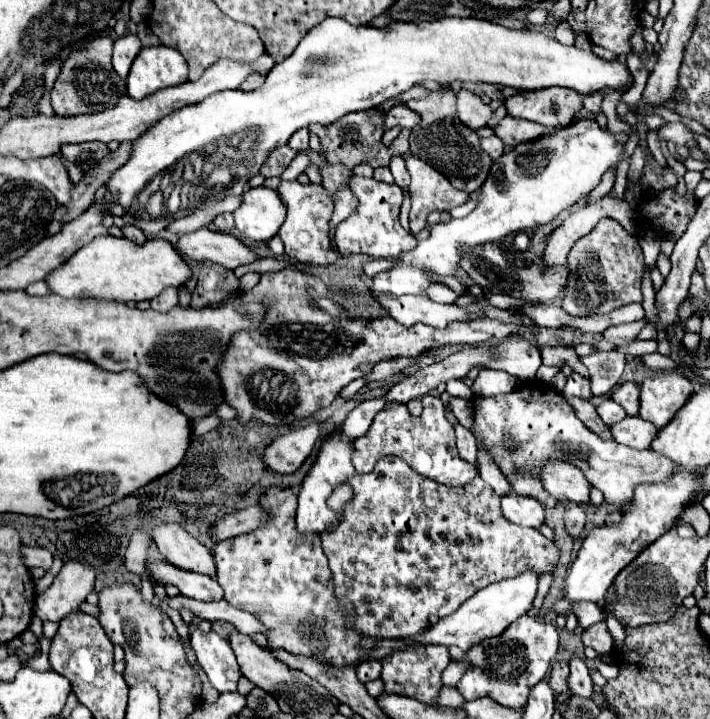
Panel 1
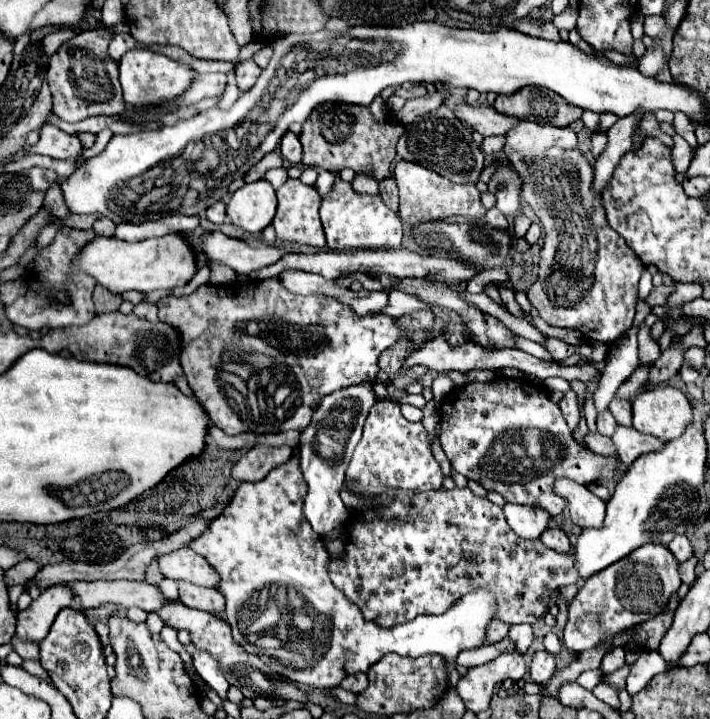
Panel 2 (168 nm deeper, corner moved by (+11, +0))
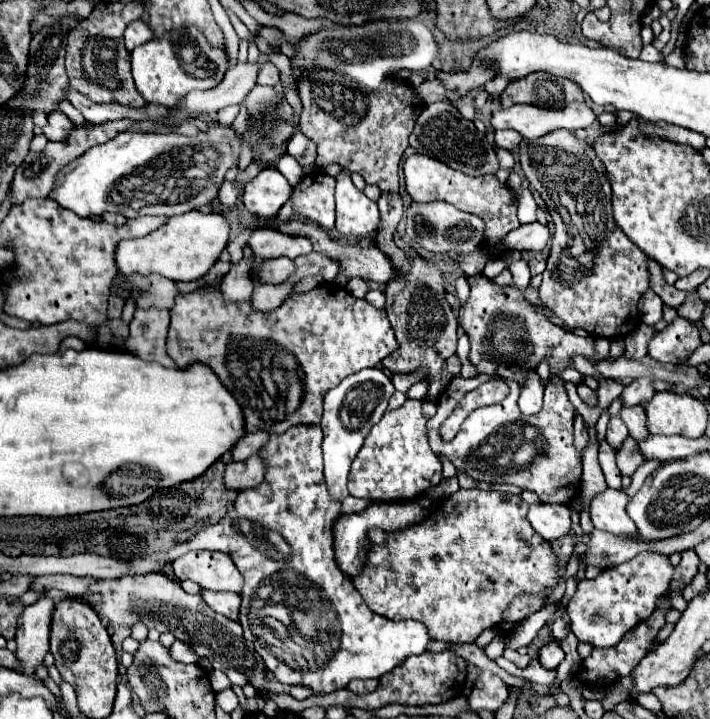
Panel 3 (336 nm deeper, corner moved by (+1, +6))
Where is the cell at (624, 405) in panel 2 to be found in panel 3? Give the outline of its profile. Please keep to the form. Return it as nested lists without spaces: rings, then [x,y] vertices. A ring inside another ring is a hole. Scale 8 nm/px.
[[[623,406],[621,410],[621,418],[629,428],[629,436],[631,438],[647,438],[649,430],[645,426],[645,410],[643,406]]]

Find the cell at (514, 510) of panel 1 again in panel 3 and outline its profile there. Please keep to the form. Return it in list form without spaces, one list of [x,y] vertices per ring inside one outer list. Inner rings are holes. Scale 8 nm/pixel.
[[[531,504],[527,512],[529,524],[535,532],[547,540],[555,540],[571,530],[571,510],[569,506],[559,504]]]

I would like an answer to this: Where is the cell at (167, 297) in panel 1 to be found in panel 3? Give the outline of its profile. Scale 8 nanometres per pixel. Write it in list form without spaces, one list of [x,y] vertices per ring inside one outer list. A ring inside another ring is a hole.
[[[139,308],[131,320],[131,338],[127,340],[127,350],[143,360],[159,362],[165,368],[177,368],[165,350],[167,328],[169,310]]]

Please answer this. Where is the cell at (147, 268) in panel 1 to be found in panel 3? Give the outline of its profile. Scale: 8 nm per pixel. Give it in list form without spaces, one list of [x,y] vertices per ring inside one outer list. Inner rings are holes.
[[[193,210],[183,216],[169,218],[167,226],[161,226],[153,234],[119,242],[115,248],[115,264],[119,274],[125,276],[159,274],[173,282],[191,282],[203,278],[207,270],[217,262],[227,244],[227,236],[229,224],[221,214],[203,214],[199,210]]]

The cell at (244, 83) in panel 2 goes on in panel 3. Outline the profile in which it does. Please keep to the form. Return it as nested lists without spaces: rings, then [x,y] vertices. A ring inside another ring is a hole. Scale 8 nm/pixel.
[[[267,62],[261,66],[259,70],[259,76],[257,76],[257,84],[263,84],[263,86],[275,86],[279,82],[279,70]]]

